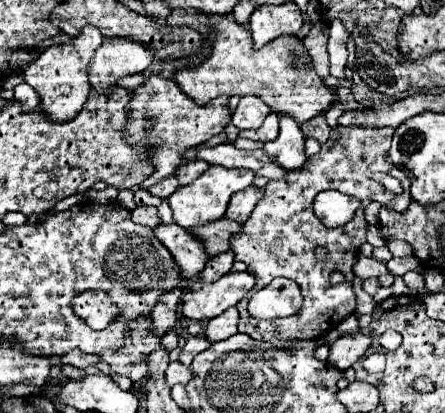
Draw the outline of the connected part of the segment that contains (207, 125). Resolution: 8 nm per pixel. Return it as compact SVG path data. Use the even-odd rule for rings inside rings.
M150 74L144 78L144 84L132 90L130 110L126 118L126 126L122 128L122 138L126 144L142 144L148 150L148 158L152 164L152 174L140 184L144 190L160 182L162 178L172 176L184 160L184 150L196 148L208 142L212 136L220 134L230 122L230 108L226 96L214 98L206 106L198 106L192 98L188 98L174 80L166 80L160 74Z

